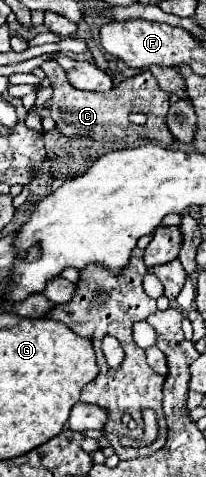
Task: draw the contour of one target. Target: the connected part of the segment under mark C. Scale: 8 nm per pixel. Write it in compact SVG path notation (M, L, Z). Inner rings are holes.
M45 61L44 73L52 81L50 85L54 89L54 95L50 99L50 113L62 135L92 137L96 141L110 141L110 143L118 143L118 145L126 145L126 147L134 147L144 141L158 141L162 145L170 145L174 141L174 137L168 131L166 121L162 117L168 111L168 93L158 87L158 81L154 79L152 73L148 73L148 71L138 73L138 75L118 83L108 93L72 89L72 85L68 85L64 69L56 61ZM130 113L148 113L150 119L144 125L134 125L128 119Z

